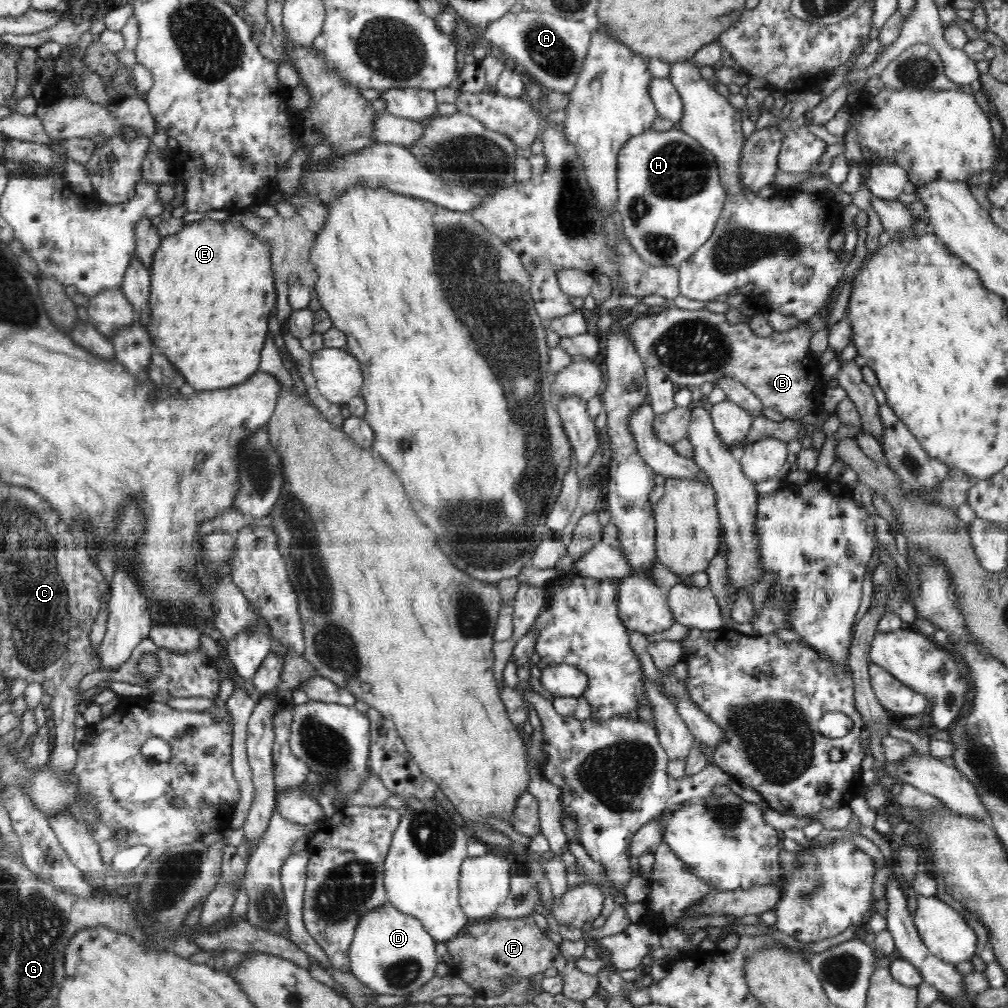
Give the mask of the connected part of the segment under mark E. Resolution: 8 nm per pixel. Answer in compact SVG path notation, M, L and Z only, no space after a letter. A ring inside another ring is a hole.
M206 218L202 221L184 224L184 226L170 236L162 238L160 246L154 252L154 258L150 266L150 294L147 299L147 308L150 309L150 322L147 323L147 332L154 340L158 348L164 350L166 358L178 369L185 382L198 390L218 390L236 386L234 382L244 382L258 370L260 362L260 352L266 342L268 334L268 320L272 316L272 310L276 307L276 273L272 269L272 259L270 259L270 245L268 241L261 241L255 233L242 227L240 222L230 223L230 221L216 221Z

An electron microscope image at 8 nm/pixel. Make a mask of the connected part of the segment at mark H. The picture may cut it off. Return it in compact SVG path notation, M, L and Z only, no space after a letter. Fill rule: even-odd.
M674 127L662 132L646 131L622 146L617 156L617 211L622 217L625 236L644 262L664 266L672 258L672 264L680 266L708 242L726 204L726 187L720 181L717 166L716 157L710 150L682 129Z

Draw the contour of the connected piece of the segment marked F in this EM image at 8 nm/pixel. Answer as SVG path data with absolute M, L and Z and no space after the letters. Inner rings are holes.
M532 916L523 918L472 921L463 934L445 942L450 955L449 974L461 978L479 996L498 997L504 994L504 978L532 978L548 968L558 971L563 980L563 995L574 1002L594 996L599 986L598 975L579 971L573 960L562 956L560 947L542 933Z

